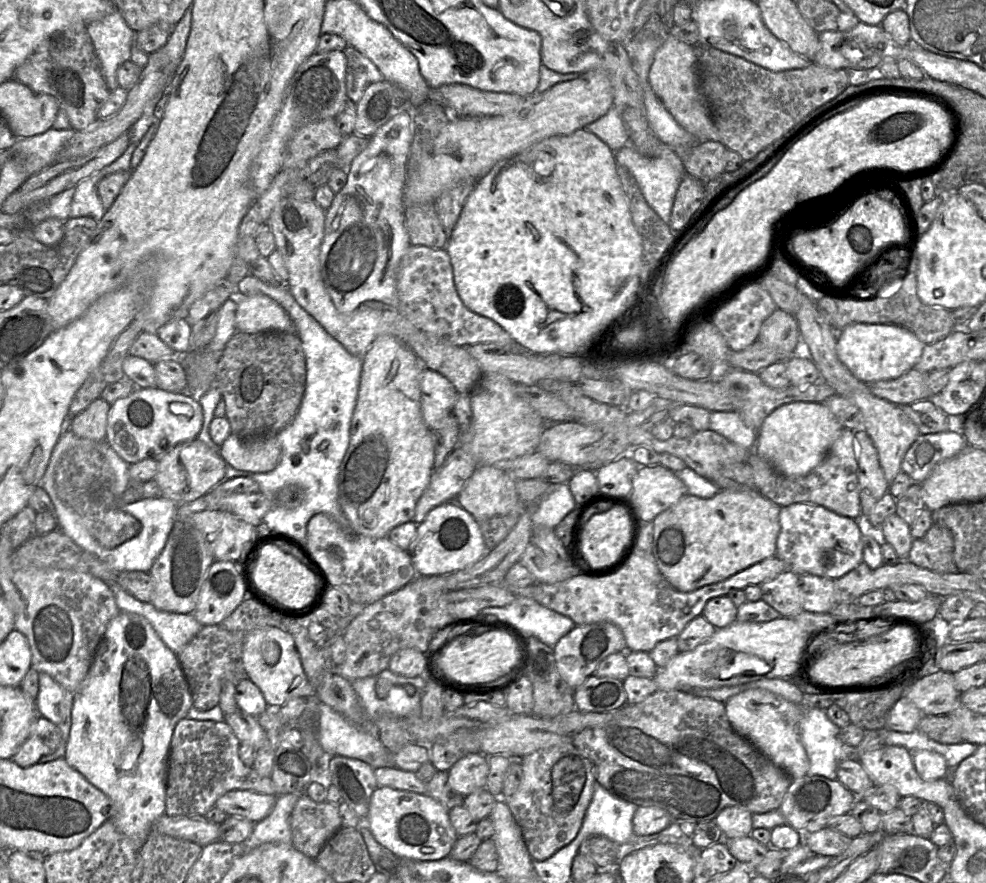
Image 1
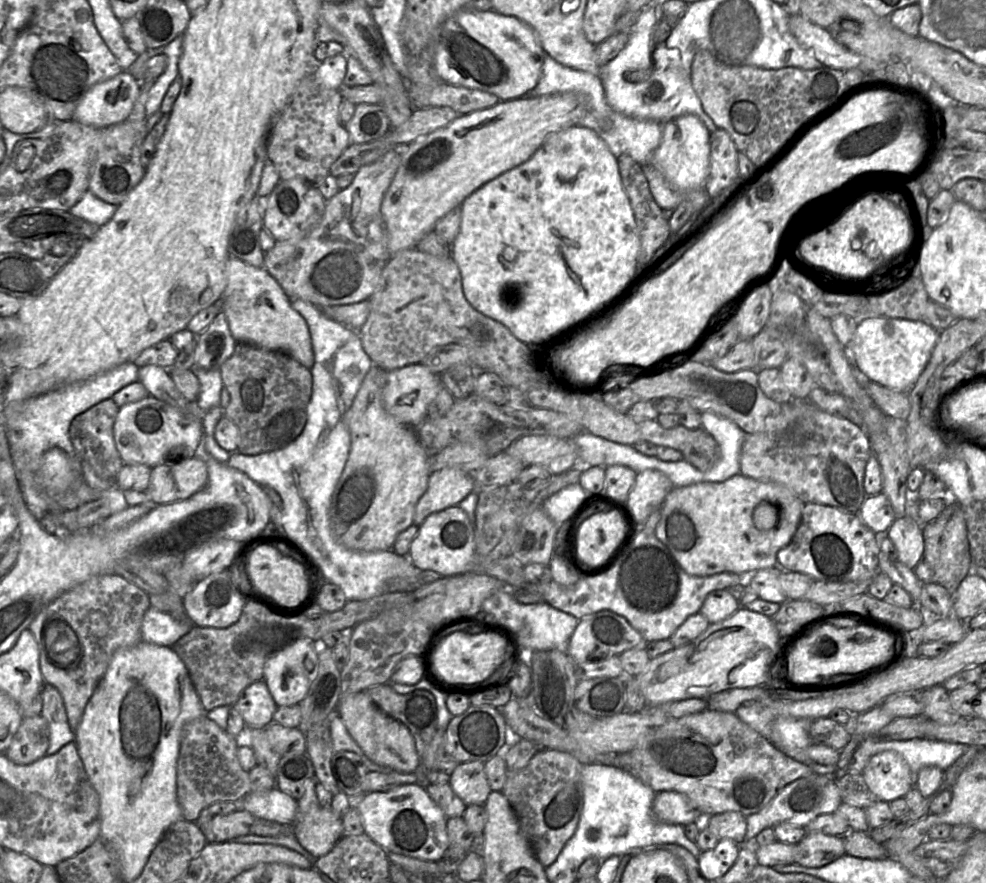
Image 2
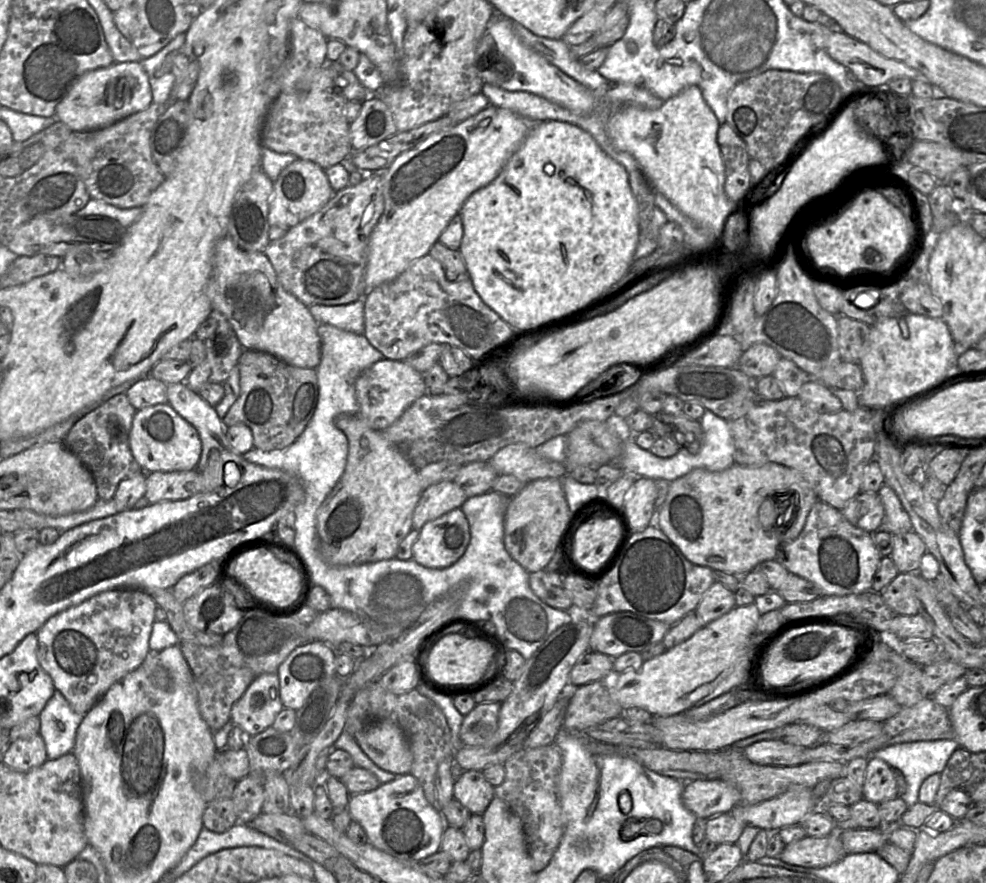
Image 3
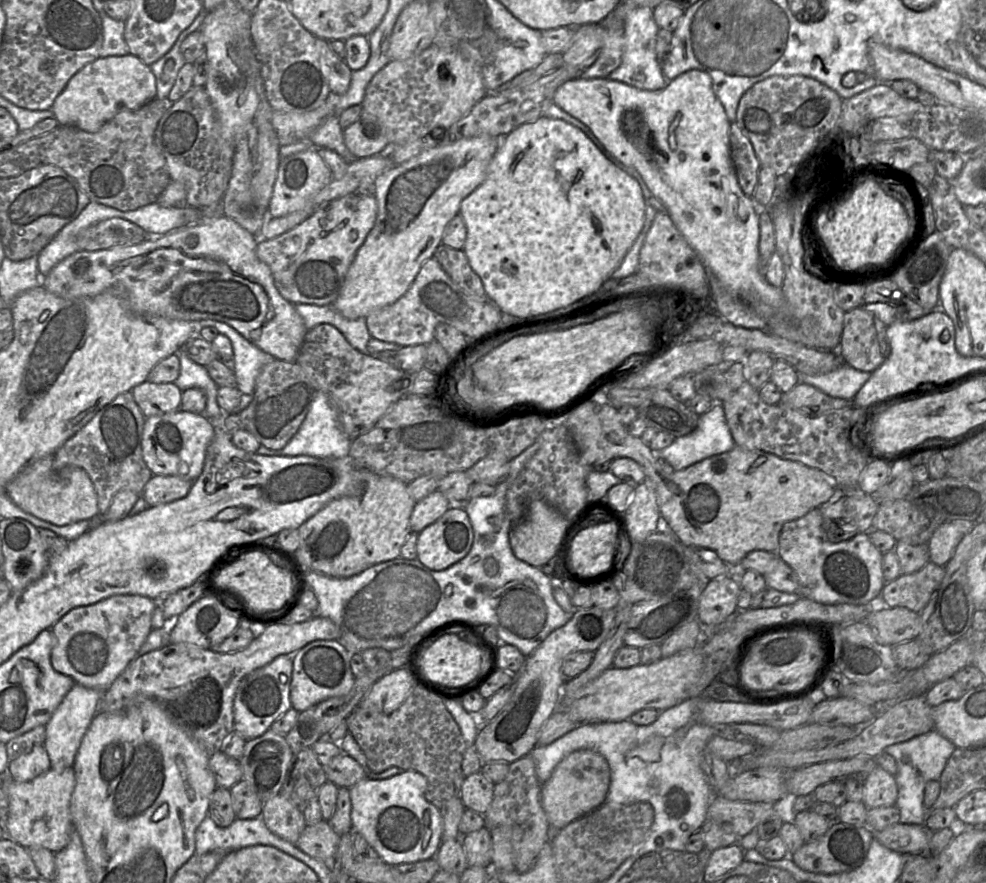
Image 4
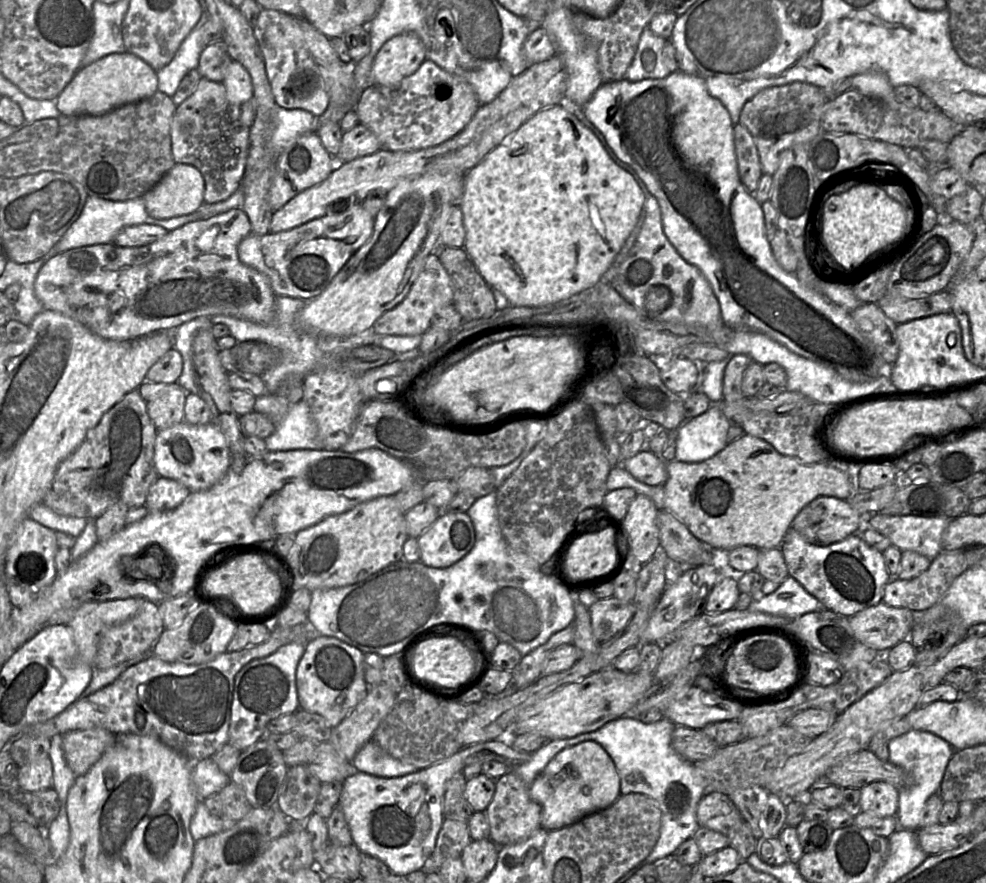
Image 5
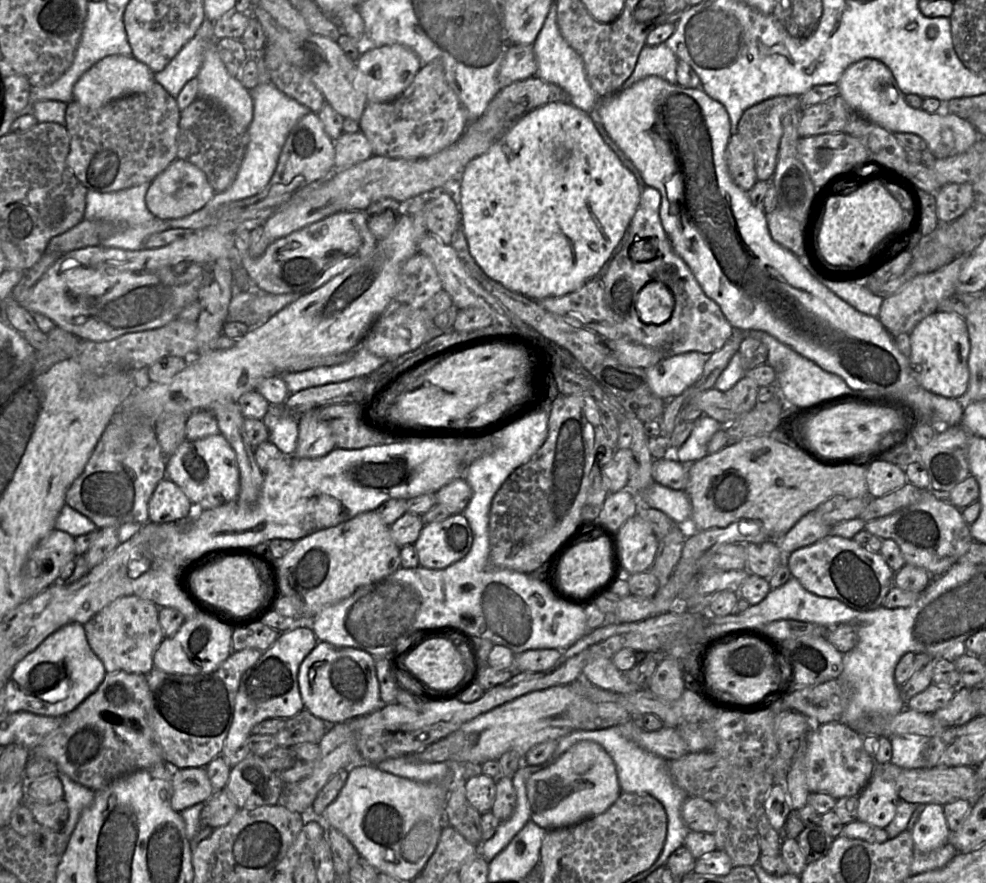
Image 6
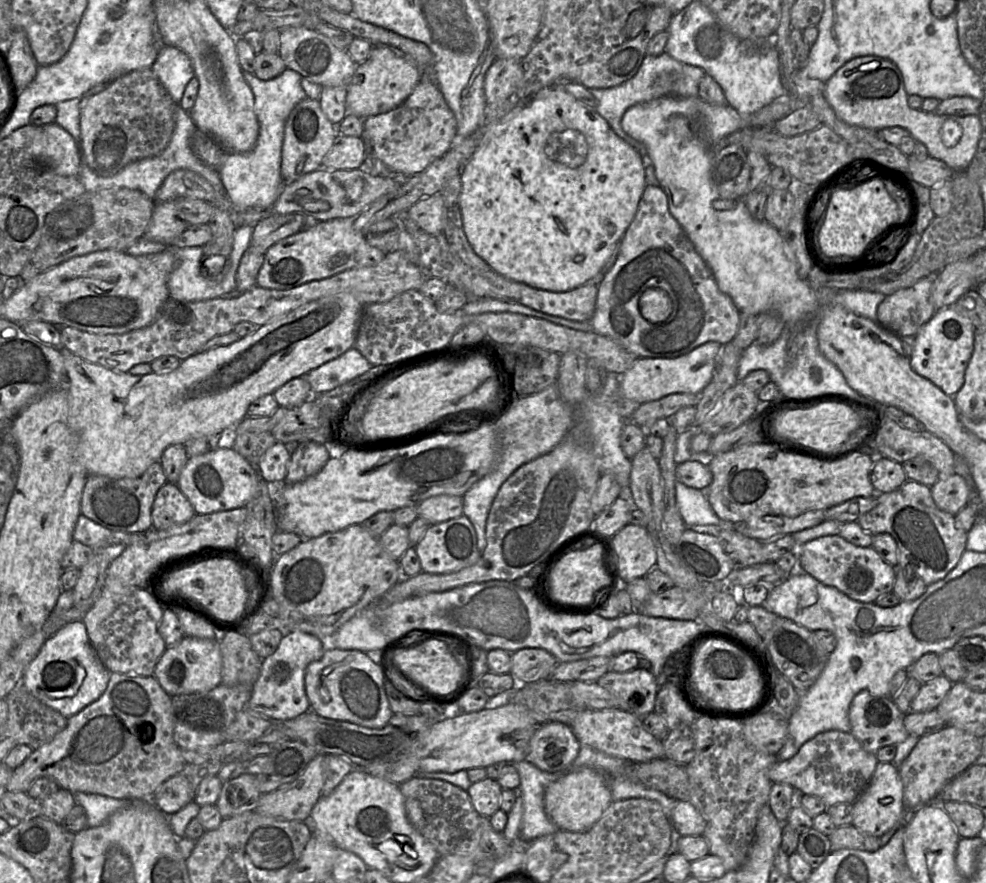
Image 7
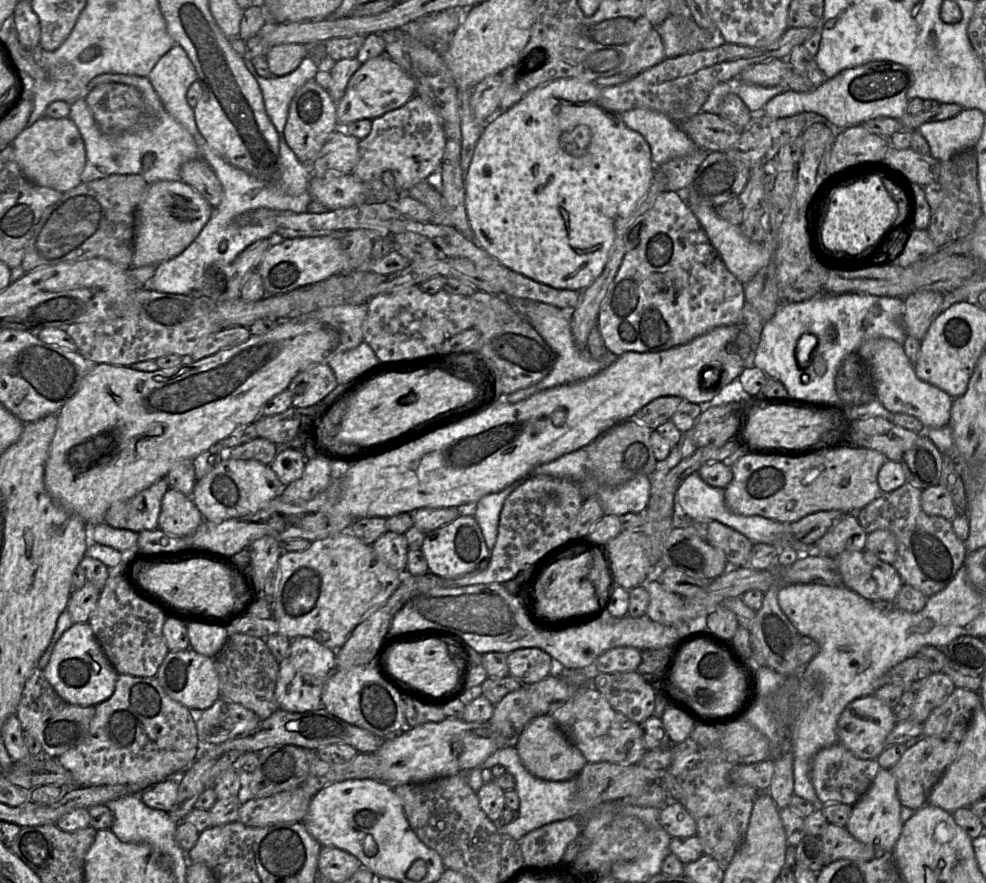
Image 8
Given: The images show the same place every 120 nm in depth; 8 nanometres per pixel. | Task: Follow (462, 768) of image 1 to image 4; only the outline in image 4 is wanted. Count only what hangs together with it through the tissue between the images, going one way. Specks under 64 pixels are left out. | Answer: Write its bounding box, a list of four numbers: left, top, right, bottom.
[460,771,494,815]

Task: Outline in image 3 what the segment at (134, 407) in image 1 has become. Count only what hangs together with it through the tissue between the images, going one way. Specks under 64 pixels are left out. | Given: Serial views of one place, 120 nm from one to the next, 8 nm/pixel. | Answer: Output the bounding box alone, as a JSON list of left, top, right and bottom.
[129,403,202,473]

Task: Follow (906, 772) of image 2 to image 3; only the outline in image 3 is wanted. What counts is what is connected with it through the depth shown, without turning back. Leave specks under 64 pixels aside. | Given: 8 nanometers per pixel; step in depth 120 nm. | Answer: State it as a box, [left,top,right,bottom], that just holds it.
[863,758,898,804]

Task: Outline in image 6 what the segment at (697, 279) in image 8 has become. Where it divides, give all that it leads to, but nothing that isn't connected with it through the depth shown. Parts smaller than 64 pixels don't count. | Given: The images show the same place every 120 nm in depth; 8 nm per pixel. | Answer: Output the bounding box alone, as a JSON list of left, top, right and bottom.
[602,186,733,356]

